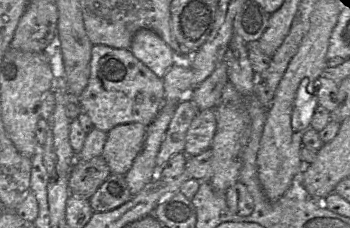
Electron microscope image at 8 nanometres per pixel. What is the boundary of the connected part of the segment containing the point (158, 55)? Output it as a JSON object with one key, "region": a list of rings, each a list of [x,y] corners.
{"region":[[[141,29],[136,32],[130,45],[130,51],[160,78],[164,77],[168,70],[180,60],[180,57],[191,57],[176,53],[157,33],[150,29]]]}

